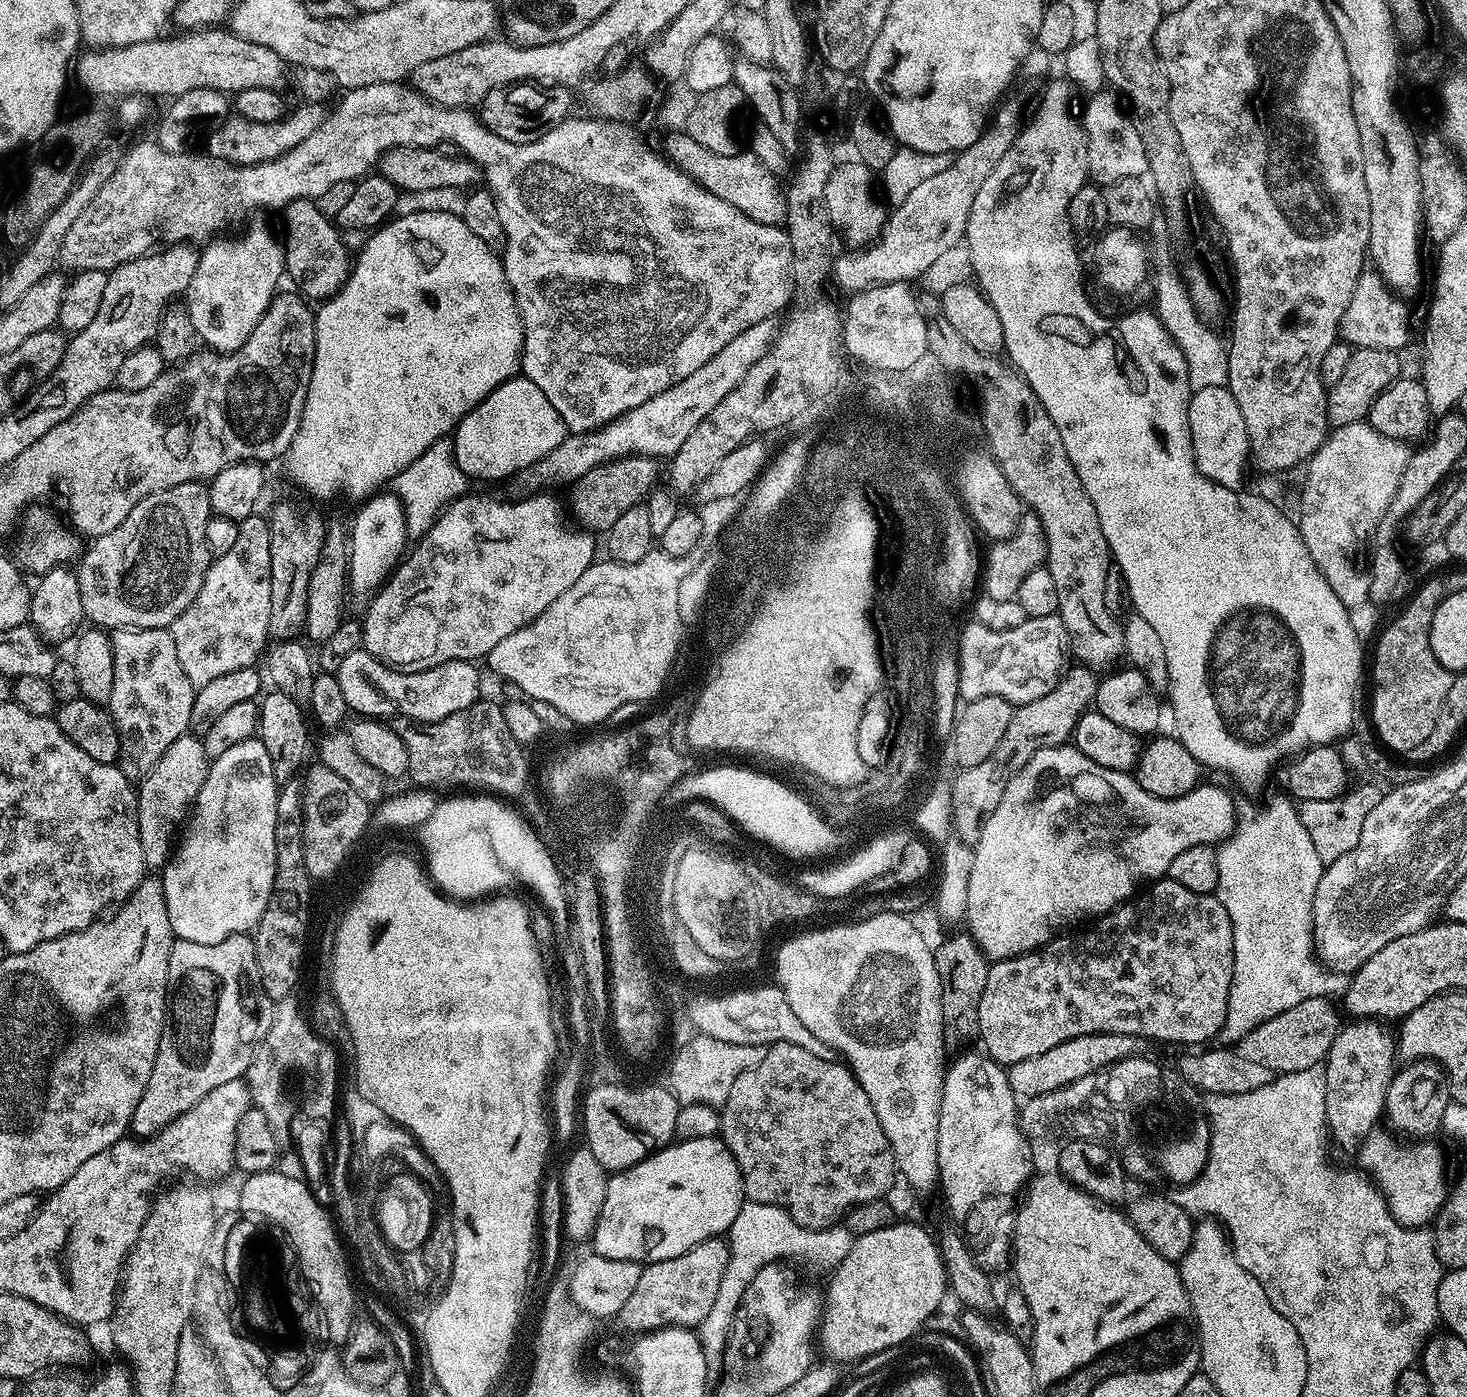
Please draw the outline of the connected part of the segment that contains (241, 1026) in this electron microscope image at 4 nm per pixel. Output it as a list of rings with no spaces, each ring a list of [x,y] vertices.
[[[251,935],[227,936],[222,942],[203,944],[179,938],[173,939],[168,975],[168,1011],[158,1042],[158,1058],[150,1070],[150,1082],[132,1115],[131,1135],[151,1138],[170,1122],[184,1116],[210,1090],[231,1080],[241,1079],[252,1064],[256,1047],[266,1038],[274,1019],[274,1001],[264,993],[258,974],[256,941]]]

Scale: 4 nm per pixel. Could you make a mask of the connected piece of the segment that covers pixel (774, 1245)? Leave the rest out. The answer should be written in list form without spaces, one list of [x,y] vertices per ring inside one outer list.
[[[748,1200],[738,1210],[738,1218],[728,1227],[726,1239],[729,1246],[726,1274],[722,1274],[722,1286],[718,1286],[718,1295],[710,1314],[698,1325],[700,1345],[709,1365],[716,1366],[723,1361],[724,1348],[728,1344],[728,1334],[732,1330],[732,1321],[740,1309],[740,1299],[746,1286],[768,1264],[788,1262],[791,1256],[805,1256],[808,1260],[832,1260],[838,1262],[846,1258],[852,1249],[853,1235],[843,1226],[831,1228],[803,1228],[778,1206],[766,1206]]]

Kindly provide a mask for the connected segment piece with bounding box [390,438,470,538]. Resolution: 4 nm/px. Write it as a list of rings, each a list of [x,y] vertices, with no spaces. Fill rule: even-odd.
[[[445,438],[434,442],[426,454],[414,458],[406,470],[398,473],[390,481],[391,491],[400,499],[404,507],[404,517],[406,518],[406,530],[409,537],[419,538],[425,536],[430,530],[436,517],[459,496],[465,495],[469,491],[469,477],[456,464],[456,455],[452,453],[452,441]]]

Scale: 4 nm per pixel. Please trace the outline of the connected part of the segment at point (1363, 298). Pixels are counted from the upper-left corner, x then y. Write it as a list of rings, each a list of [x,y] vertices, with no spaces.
[[[1366,270],[1362,273],[1358,278],[1358,286],[1354,286],[1354,298],[1350,298],[1350,306],[1343,314],[1339,337],[1354,348],[1401,351],[1400,348],[1404,347],[1410,338],[1410,314],[1407,306],[1395,294],[1397,295],[1389,281],[1379,272]]]

